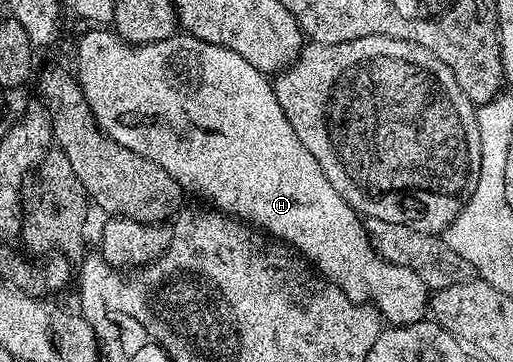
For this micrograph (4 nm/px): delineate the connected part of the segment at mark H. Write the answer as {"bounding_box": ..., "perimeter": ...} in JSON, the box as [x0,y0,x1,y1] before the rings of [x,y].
{"bounding_box":[77,30,429,327],"perimeter":[[[87,30],[91,31],[85,32],[79,39],[77,78],[85,93],[85,101],[93,113],[95,123],[103,130],[103,134],[109,136],[113,141],[117,141],[117,145],[125,145],[125,149],[133,149],[133,153],[141,153],[141,157],[149,157],[149,161],[161,165],[161,169],[165,169],[188,196],[196,195],[197,198],[204,199],[207,202],[204,204],[210,205],[214,210],[241,219],[244,223],[252,224],[256,228],[262,229],[272,239],[286,243],[288,247],[294,249],[308,263],[312,264],[324,279],[336,283],[354,303],[368,302],[371,306],[376,307],[380,316],[388,324],[397,327],[409,326],[410,323],[421,322],[425,319],[429,311],[429,290],[425,281],[413,269],[388,263],[375,251],[371,245],[371,239],[367,235],[364,220],[344,201],[341,193],[337,193],[337,189],[333,189],[333,185],[329,185],[329,177],[325,177],[325,173],[321,169],[321,165],[317,165],[313,153],[309,153],[309,149],[305,149],[305,145],[301,145],[301,137],[297,137],[297,133],[293,133],[293,125],[289,125],[289,117],[285,117],[285,113],[281,109],[281,101],[277,101],[275,96],[272,80],[264,72],[253,69],[253,65],[249,65],[249,61],[245,61],[245,57],[241,57],[241,53],[233,53],[233,49],[225,49],[221,45],[201,41],[186,33],[176,33],[156,43],[141,43],[132,46],[124,39],[119,38],[114,30]]]}

